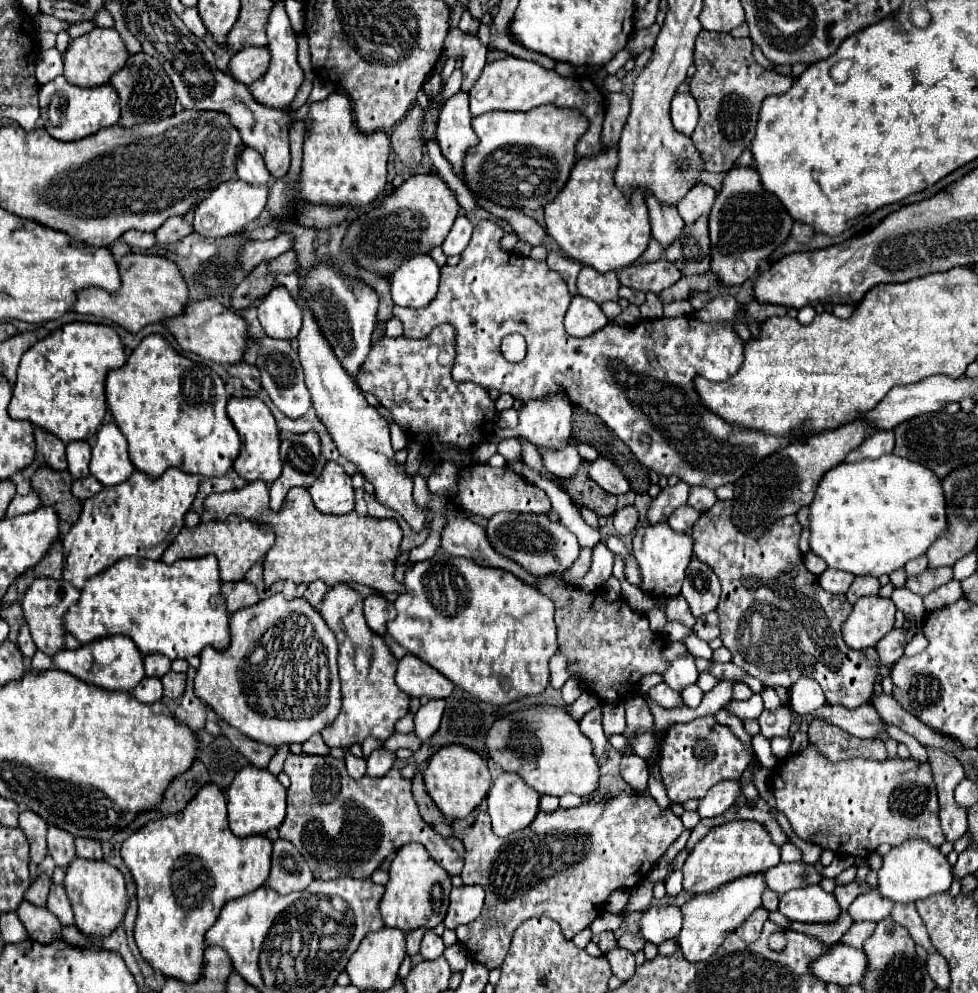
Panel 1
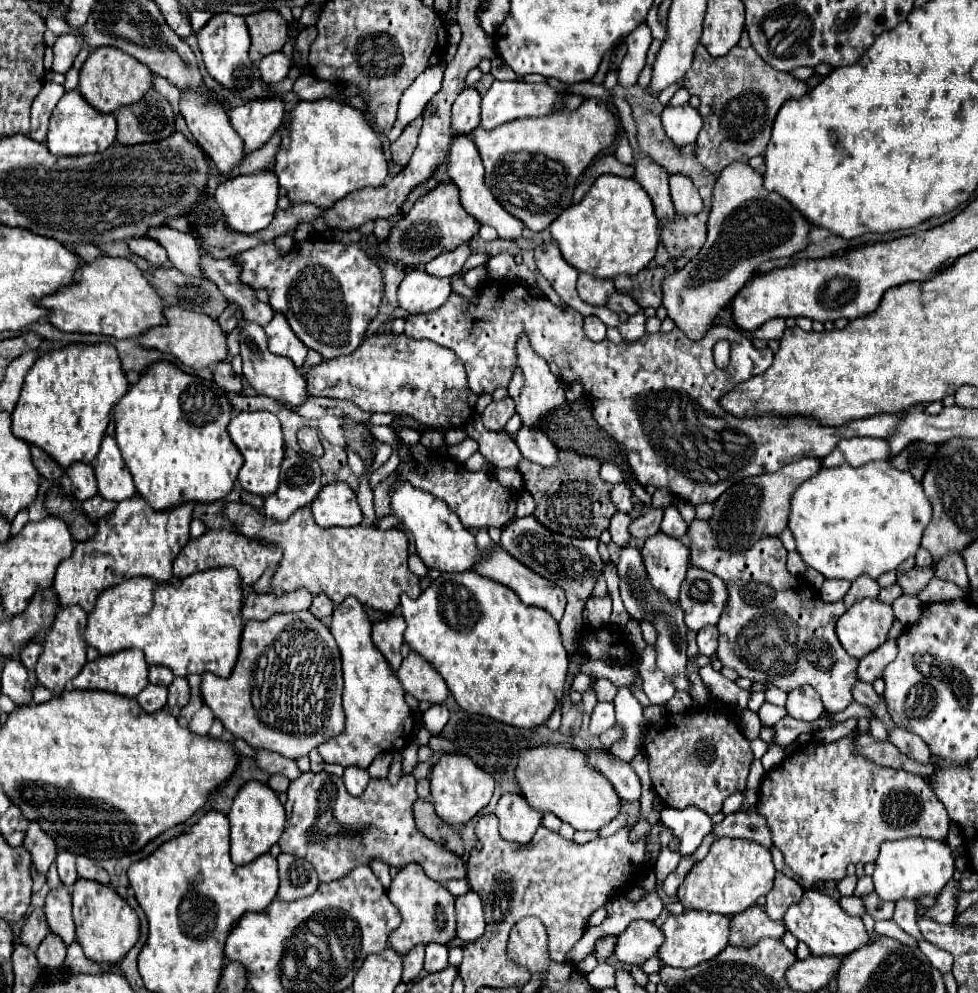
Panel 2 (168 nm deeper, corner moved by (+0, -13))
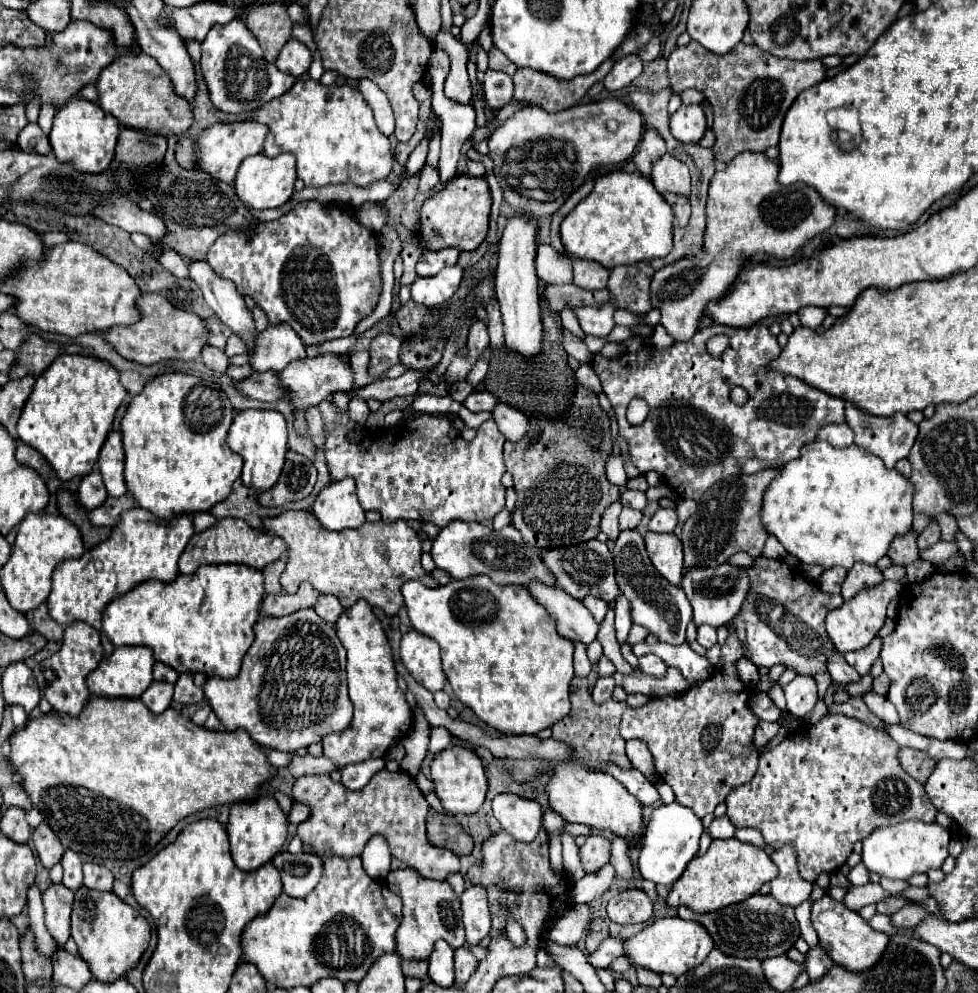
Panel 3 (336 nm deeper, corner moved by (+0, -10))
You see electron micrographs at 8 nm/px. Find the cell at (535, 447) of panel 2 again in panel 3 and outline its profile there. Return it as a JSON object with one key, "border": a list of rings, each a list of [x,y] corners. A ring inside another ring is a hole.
{"border":[[[496,403],[496,409],[492,409],[492,417],[500,429],[500,433],[506,439],[518,441],[524,435],[528,435],[530,431],[530,423],[528,417],[522,411],[516,411],[514,407],[508,407],[506,403]]]}

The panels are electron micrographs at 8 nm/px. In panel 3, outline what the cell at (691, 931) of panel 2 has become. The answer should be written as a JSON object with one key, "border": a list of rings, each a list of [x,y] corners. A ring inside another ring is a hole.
{"border":[[[680,917],[656,919],[654,923],[646,925],[640,933],[636,933],[624,941],[626,957],[630,959],[630,963],[634,967],[644,967],[654,973],[660,973],[660,975],[668,973],[674,977],[680,977],[680,975],[692,971],[694,967],[698,967],[712,949],[714,949],[714,943],[712,943],[712,937],[708,935],[708,931],[704,931],[704,927],[700,927],[700,923],[684,921]]]}

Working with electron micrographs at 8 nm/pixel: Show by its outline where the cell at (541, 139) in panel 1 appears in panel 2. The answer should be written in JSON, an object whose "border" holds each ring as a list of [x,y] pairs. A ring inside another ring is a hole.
{"border":[[[586,98],[572,112],[546,118],[522,118],[494,130],[472,130],[486,168],[486,186],[498,204],[530,230],[546,230],[570,204],[578,178],[616,138],[616,118],[600,98]]]}

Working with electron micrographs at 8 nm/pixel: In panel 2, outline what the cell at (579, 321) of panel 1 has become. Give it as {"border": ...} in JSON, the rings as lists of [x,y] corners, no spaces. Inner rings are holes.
{"border":[[[586,316],[584,318],[584,334],[592,342],[600,342],[606,338],[606,326],[602,324],[602,320],[598,316]]]}

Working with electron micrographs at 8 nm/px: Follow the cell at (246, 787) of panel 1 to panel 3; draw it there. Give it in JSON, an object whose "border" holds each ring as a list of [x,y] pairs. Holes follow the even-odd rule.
{"border":[[[262,795],[248,803],[234,803],[226,831],[230,837],[230,851],[236,867],[242,871],[256,871],[258,867],[266,865],[276,853],[280,853],[288,835],[288,821],[276,799]]]}

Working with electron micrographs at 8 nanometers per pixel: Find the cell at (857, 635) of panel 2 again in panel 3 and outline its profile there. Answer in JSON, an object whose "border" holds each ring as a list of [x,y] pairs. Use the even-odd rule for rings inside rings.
{"border":[[[884,579],[880,585],[876,585],[876,587],[868,589],[868,591],[860,591],[856,597],[844,601],[842,607],[830,611],[828,617],[826,617],[826,631],[828,631],[828,637],[832,639],[834,647],[840,653],[856,651],[856,649],[866,647],[876,637],[876,633],[880,631],[880,627],[884,625],[886,605],[892,599],[898,599],[900,597],[900,591],[902,591],[902,585],[898,581]]]}

